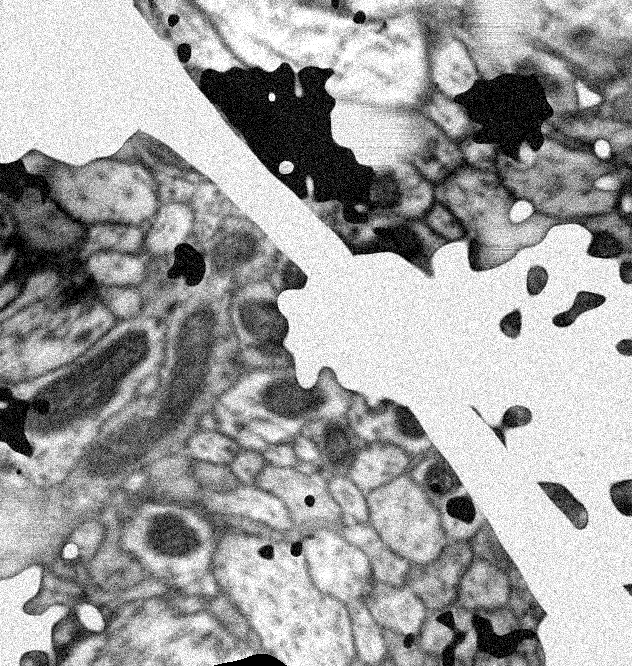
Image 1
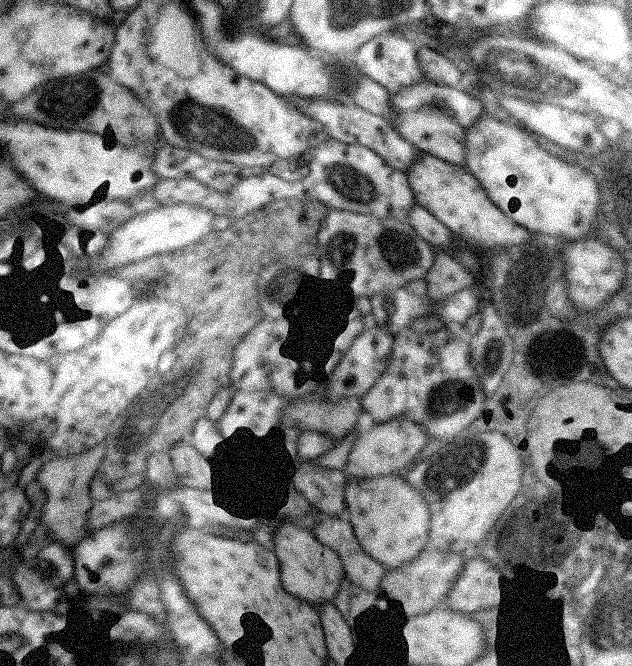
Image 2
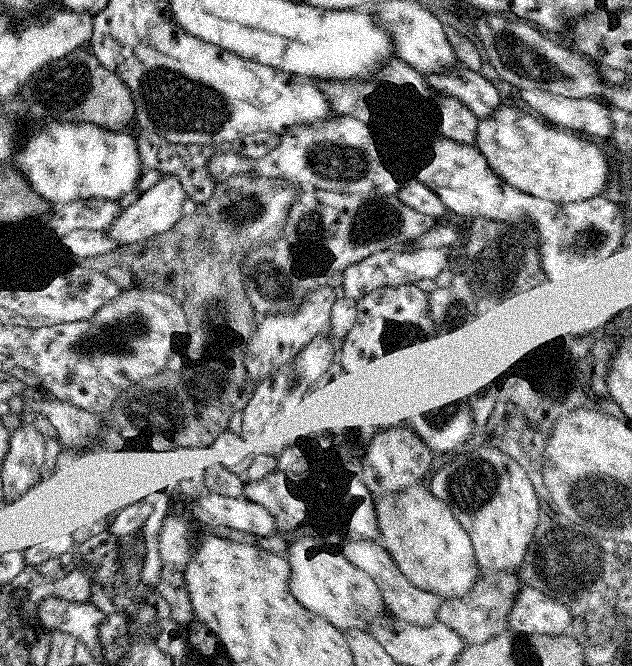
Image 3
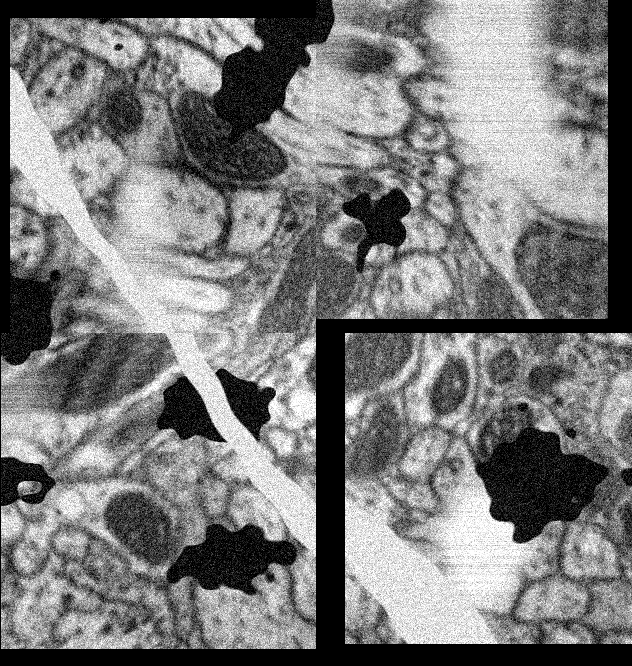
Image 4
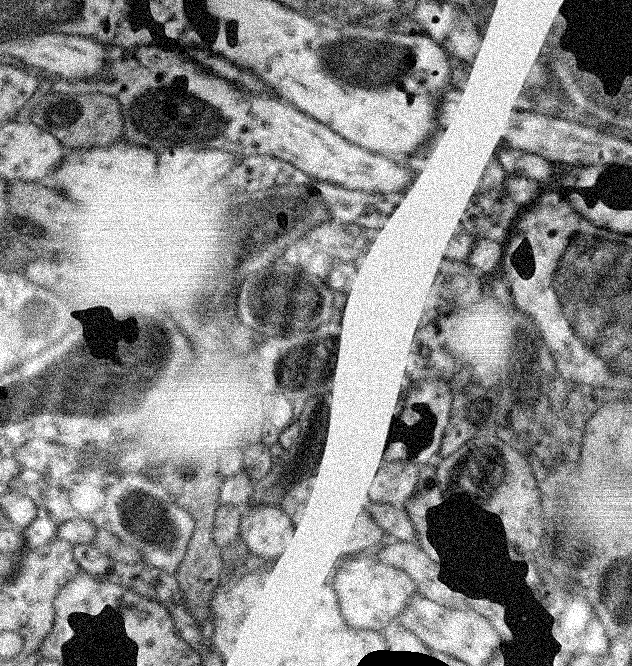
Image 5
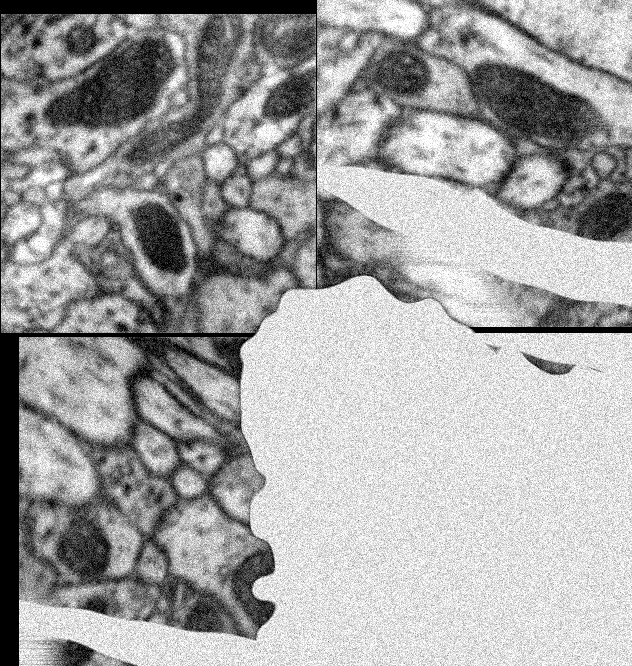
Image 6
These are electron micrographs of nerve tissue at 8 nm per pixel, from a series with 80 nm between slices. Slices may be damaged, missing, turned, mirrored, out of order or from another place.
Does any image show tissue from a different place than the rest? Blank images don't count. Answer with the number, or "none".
none

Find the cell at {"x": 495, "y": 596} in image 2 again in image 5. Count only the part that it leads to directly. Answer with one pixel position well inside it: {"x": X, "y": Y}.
{"x": 573, "y": 629}

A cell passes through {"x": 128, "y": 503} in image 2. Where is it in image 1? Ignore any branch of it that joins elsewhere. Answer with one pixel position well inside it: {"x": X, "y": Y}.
{"x": 87, "y": 541}

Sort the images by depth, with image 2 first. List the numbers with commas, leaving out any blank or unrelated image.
2, 3, 1, 6, 4, 5

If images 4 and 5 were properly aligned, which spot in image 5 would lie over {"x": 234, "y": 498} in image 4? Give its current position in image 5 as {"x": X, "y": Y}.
{"x": 240, "y": 516}

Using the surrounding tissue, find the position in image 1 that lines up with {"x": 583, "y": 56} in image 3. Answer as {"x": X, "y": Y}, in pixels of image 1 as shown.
{"x": 605, "y": 79}

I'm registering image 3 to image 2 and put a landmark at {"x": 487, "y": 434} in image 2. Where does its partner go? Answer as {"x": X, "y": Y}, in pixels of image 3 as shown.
{"x": 494, "y": 454}

